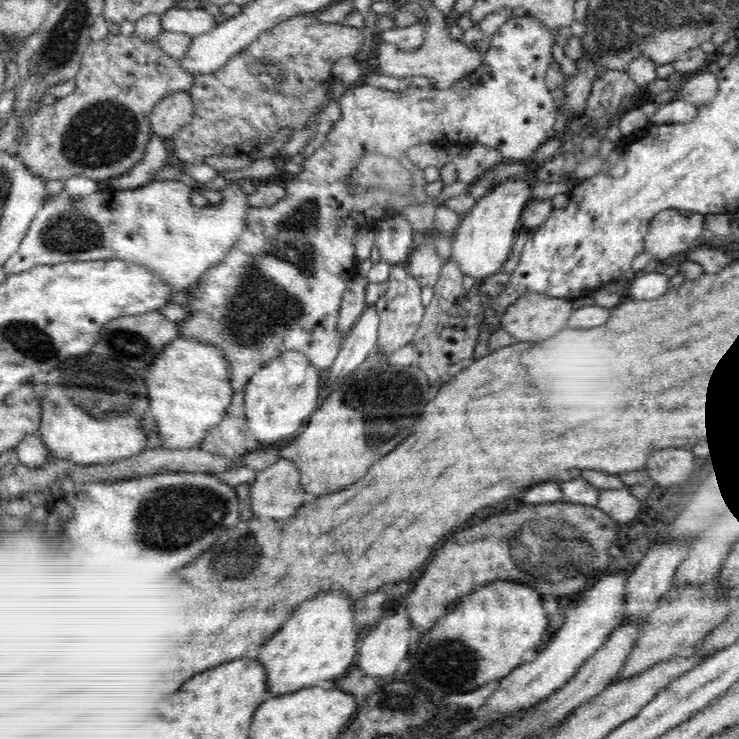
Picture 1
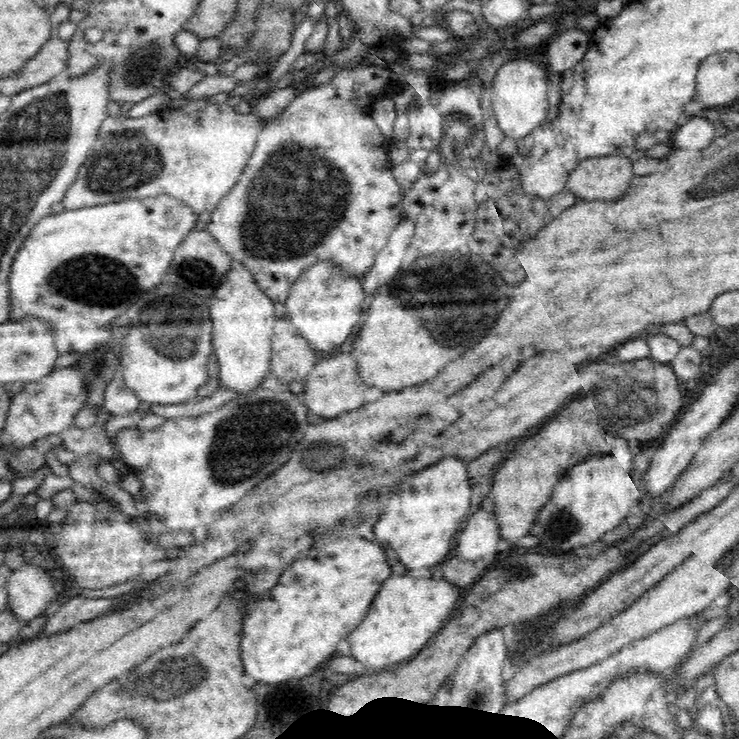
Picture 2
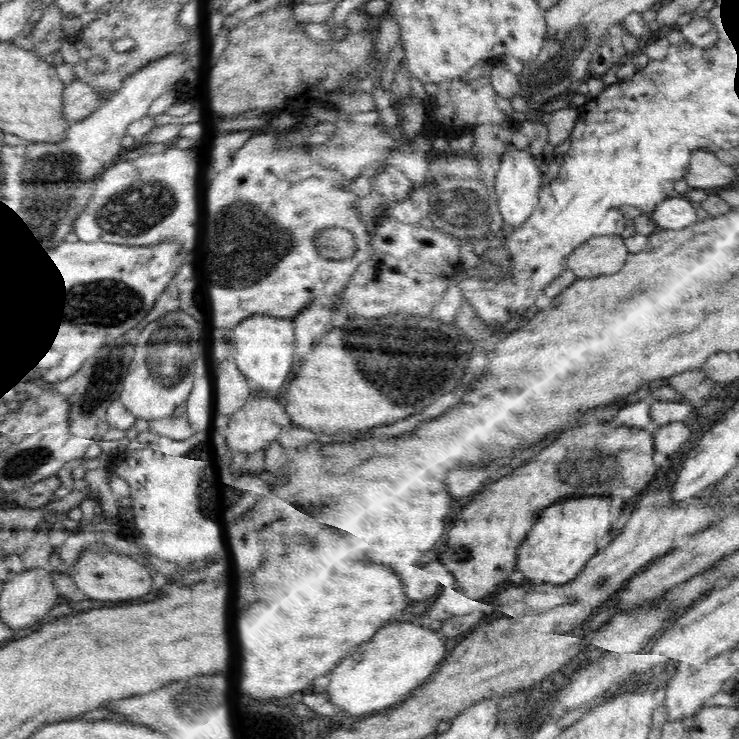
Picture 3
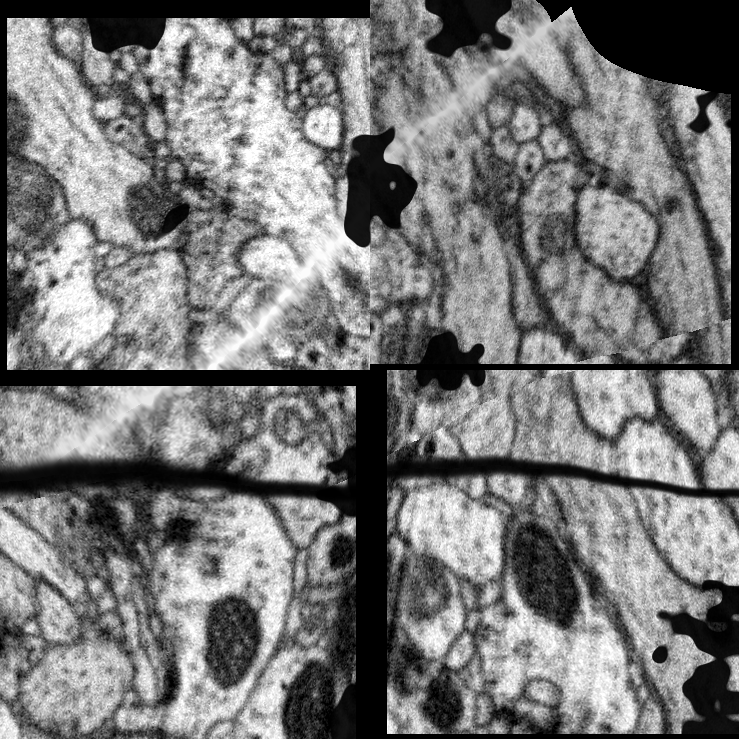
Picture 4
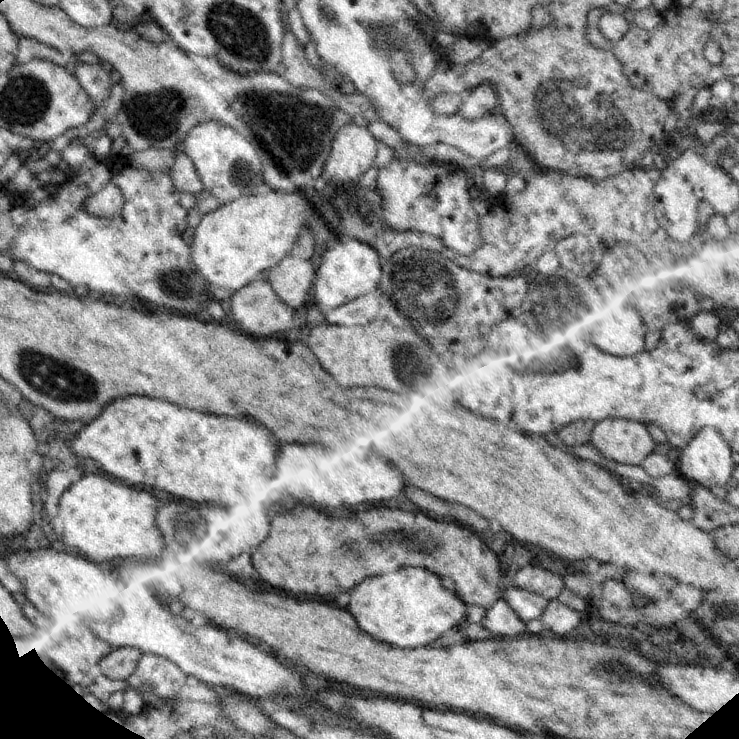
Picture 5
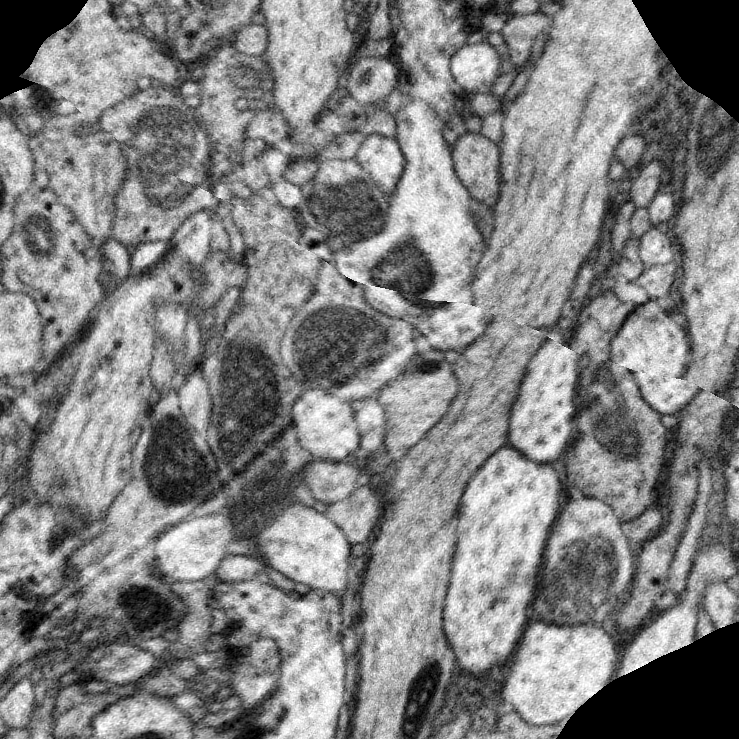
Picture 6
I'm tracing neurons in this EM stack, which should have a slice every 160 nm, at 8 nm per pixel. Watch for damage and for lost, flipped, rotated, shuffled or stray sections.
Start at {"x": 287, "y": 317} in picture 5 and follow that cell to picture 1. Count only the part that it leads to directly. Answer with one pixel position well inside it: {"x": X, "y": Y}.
{"x": 277, "y": 491}

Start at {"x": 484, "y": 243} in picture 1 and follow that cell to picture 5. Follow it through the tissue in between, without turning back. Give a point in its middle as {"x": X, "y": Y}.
{"x": 622, "y": 334}

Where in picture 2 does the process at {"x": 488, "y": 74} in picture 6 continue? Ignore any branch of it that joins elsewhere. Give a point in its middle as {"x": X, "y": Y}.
{"x": 697, "y": 134}

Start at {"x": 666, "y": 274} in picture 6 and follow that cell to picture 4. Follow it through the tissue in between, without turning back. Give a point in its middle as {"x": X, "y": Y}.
{"x": 556, "y": 146}

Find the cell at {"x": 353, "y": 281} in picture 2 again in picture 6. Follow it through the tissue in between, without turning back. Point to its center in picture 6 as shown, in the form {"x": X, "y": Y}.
{"x": 325, "y": 428}

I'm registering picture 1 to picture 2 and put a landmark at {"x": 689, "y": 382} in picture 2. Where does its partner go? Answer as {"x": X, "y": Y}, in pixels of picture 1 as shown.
{"x": 617, "y": 537}

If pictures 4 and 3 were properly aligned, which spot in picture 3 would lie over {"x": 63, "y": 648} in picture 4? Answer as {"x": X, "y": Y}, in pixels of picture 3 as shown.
{"x": 69, "y": 90}

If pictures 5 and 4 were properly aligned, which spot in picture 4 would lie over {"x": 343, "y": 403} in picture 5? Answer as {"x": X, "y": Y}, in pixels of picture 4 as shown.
{"x": 531, "y": 400}

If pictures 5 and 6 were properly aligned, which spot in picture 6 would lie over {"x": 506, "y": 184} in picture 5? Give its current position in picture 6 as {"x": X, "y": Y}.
{"x": 234, "y": 240}

